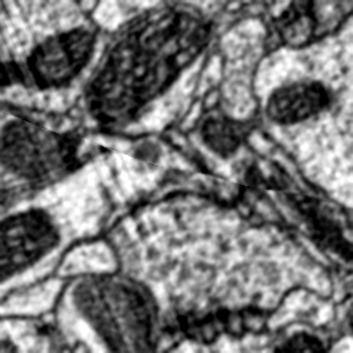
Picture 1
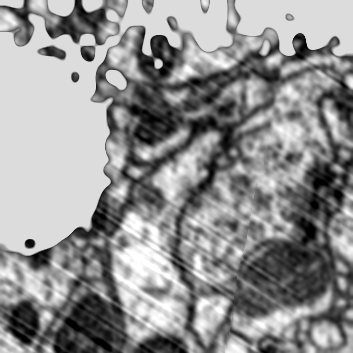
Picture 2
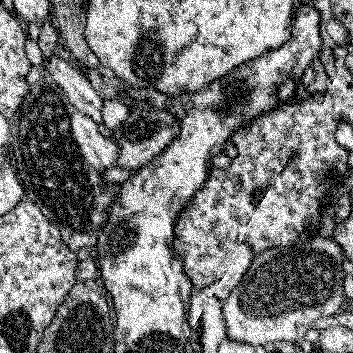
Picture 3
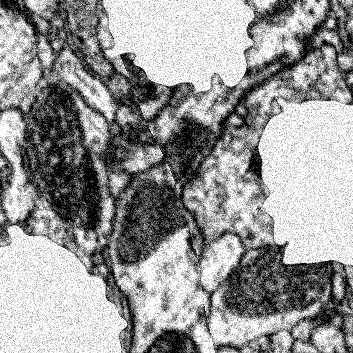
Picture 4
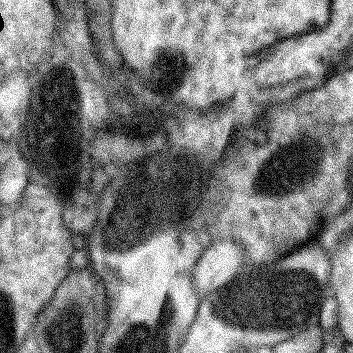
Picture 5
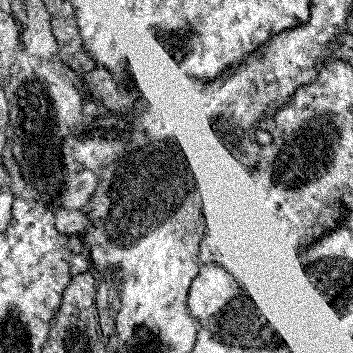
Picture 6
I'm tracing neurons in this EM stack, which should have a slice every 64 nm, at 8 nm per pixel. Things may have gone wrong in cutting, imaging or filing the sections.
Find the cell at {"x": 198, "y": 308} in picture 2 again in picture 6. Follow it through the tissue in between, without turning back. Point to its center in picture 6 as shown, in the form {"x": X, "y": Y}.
{"x": 211, "y": 292}

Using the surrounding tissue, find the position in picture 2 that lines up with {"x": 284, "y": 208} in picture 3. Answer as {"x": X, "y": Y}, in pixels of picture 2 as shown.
{"x": 278, "y": 207}

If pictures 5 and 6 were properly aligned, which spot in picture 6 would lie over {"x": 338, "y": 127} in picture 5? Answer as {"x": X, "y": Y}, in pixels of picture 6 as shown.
{"x": 337, "y": 116}

